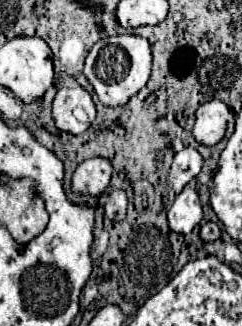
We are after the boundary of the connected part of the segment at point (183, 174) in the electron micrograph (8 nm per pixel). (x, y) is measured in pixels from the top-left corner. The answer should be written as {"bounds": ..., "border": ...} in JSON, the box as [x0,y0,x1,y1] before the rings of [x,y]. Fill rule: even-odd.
{"bounds":[168,146,202,194],"border":[[[186,146],[176,152],[174,162],[168,172],[168,186],[178,194],[192,178],[196,178],[202,170],[202,156],[196,148]]]}

